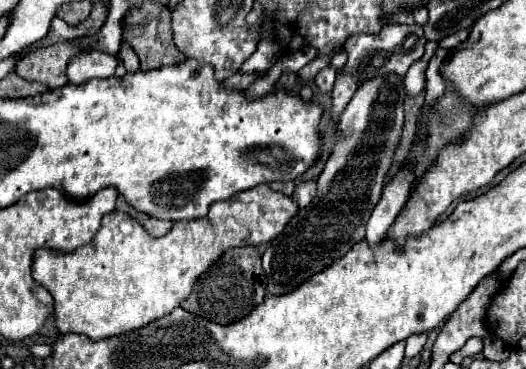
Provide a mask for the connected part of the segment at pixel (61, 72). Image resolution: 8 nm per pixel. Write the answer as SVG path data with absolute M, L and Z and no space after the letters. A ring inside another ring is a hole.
M68 41L50 45L46 49L38 49L38 51L26 55L26 59L22 59L18 63L16 73L20 73L18 77L24 77L26 81L44 83L50 89L62 87L68 83L66 65L68 65L72 53L78 53L78 51L80 49L70 45Z

